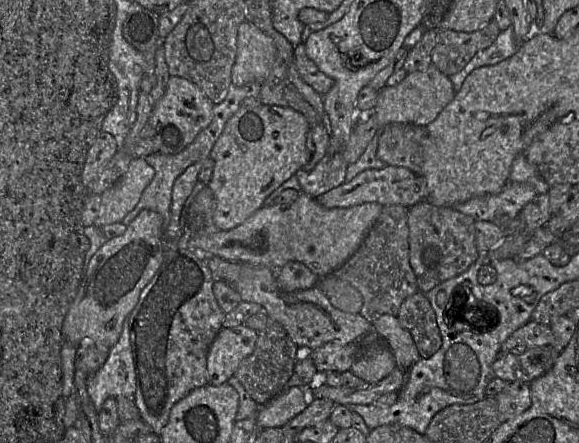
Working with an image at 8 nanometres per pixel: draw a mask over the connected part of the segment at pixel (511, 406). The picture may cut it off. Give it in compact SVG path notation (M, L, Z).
M508 382L507 386L494 397L498 405L500 423L523 413L531 406L529 384L526 382Z

